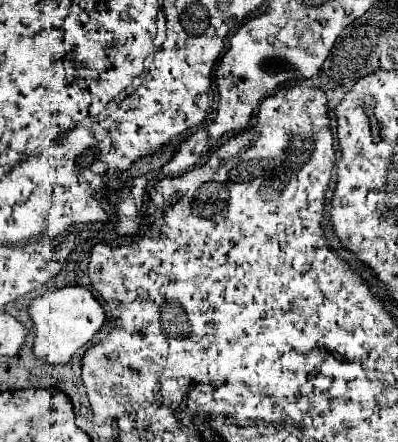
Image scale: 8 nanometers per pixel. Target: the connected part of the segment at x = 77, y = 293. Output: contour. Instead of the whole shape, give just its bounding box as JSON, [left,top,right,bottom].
[28,285,106,365]

